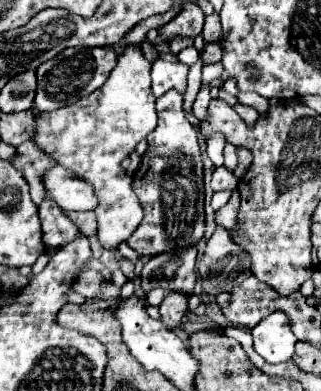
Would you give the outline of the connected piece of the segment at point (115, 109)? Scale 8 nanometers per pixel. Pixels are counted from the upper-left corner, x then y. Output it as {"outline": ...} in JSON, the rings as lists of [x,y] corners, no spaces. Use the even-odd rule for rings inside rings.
{"outline":[[[128,46],[124,54],[118,58],[118,68],[110,72],[108,80],[92,94],[82,96],[76,104],[52,110],[52,112],[38,112],[36,114],[36,130],[32,140],[40,150],[44,150],[56,164],[70,168],[76,178],[86,180],[98,198],[96,206],[96,218],[98,218],[98,240],[104,248],[116,248],[116,244],[128,240],[128,236],[138,228],[142,220],[142,208],[138,202],[138,196],[132,188],[132,176],[122,168],[122,160],[130,156],[130,152],[136,148],[140,140],[144,140],[154,128],[156,128],[156,108],[154,108],[154,96],[150,90],[150,62],[142,56],[140,48]]]}

